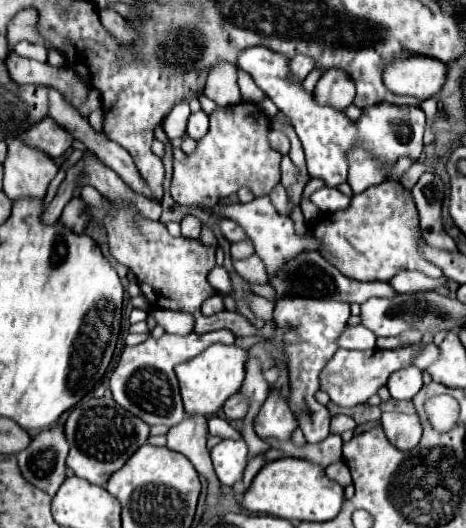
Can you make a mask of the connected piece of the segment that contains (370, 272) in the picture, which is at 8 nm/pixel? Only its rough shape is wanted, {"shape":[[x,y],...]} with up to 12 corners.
{"shape":[[388,180],[310,232],[348,278],[436,278],[412,194]]}

